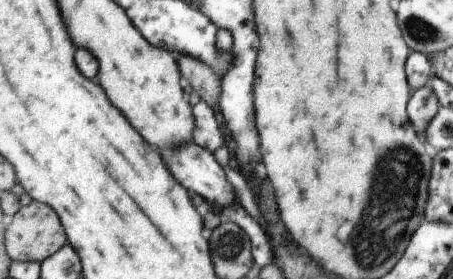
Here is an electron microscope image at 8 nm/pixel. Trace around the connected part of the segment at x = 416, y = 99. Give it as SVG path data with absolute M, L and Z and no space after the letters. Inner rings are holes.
M428 86L417 88L411 91L410 100L408 104L409 121L414 123L418 128L418 138L424 141L424 130L428 126L428 122L434 118L437 113L437 95Z

